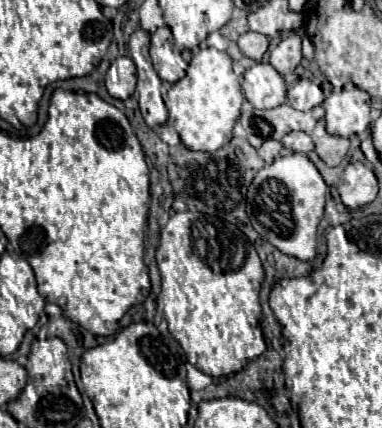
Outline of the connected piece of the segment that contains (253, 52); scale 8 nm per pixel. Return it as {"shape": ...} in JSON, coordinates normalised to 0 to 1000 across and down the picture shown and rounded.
{"shape":[[[652,70],[652,75],[641,75],[641,79],[626,84],[620,103],[626,103],[626,117],[647,136],[678,145],[688,136],[688,126],[699,121],[699,112],[704,112],[704,89],[694,79],[678,79],[678,75]]]}

